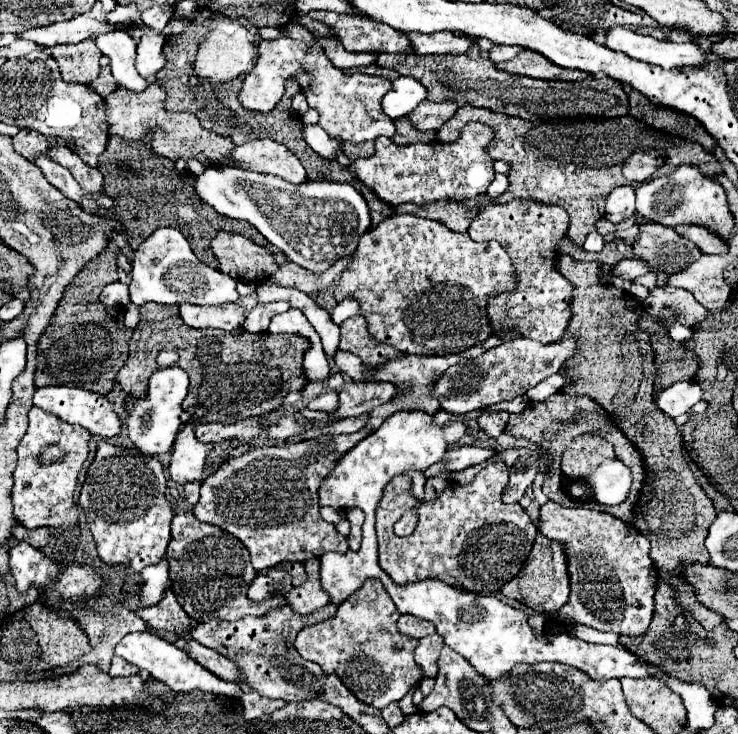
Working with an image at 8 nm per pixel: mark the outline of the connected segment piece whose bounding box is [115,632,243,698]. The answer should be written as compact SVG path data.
M135 632L135 634L127 634L115 648L115 654L125 658L127 662L139 666L141 670L147 670L155 680L167 684L171 690L175 692L191 692L191 690L199 690L203 694L215 694L215 696L227 696L227 698L241 698L243 696L243 688L241 684L235 682L227 682L217 678L215 674L211 674L209 670L205 670L203 666L199 666L195 660L191 660L181 648L177 648L175 644L169 644L163 638L151 636L149 632Z

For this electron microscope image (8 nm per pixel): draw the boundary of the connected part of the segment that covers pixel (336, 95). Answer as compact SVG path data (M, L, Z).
M289 36L263 40L259 44L255 68L243 80L243 88L239 94L243 108L259 112L273 110L279 98L283 96L283 86L289 76L293 76L301 84L301 90L305 92L309 106L315 108L321 116L319 126L331 138L341 138L357 144L365 140L375 140L377 136L391 138L395 134L395 122L389 116L385 116L381 108L383 96L391 90L391 80L369 74L345 74L331 64L323 48L313 44L313 48L309 50L303 42L297 42Z

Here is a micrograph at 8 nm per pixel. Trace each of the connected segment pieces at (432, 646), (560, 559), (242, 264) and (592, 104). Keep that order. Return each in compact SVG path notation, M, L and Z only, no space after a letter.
M431 634L431 636L425 636L425 638L419 640L419 644L415 648L415 660L423 668L425 676L437 674L435 660L439 658L441 646L443 646L443 638L439 638L438 634Z
M535 540L533 550L519 570L519 574L501 588L503 596L519 600L521 604L533 608L535 612L555 612L569 600L569 570L567 570L567 550L557 540Z
M219 232L209 248L217 258L217 268L239 282L263 284L279 270L279 264L265 246L255 244L239 232Z
M471 48L467 56L431 54L431 56L403 56L403 54L379 54L377 64L393 68L401 76L419 80L427 88L427 98L435 102L455 100L459 106L471 104L489 108L507 116L519 116L523 120L537 120L537 116L577 116L577 118L619 118L629 114L629 98L621 84L605 74L589 76L581 82L549 82L525 76L515 76L499 70L491 60L479 56L479 48Z

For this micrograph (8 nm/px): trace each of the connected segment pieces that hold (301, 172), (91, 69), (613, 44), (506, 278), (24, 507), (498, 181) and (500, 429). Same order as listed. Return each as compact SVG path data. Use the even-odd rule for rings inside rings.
M269 138L265 140L251 140L241 144L233 152L235 166L249 168L261 174L275 174L291 184L305 182L305 168L299 158L287 150L283 144L277 144Z
M87 38L77 44L53 46L51 56L57 60L61 76L65 82L91 84L99 76L101 50L95 44L95 38Z
M615 26L607 32L605 46L611 50L625 52L635 60L657 64L665 70L683 68L683 66L703 66L707 64L707 50L695 42L669 42L655 40L651 36L635 34L629 28Z
M389 216L385 218L381 224L377 224L375 228L371 228L367 234L361 236L359 240L359 248L355 250L355 262L351 266L347 266L341 274L341 280L335 288L335 300L339 302L341 298L345 298L345 294L355 296L361 302L361 314L367 320L367 328L371 332L371 336L379 342L391 344L397 350L401 350L403 354L435 354L435 356L443 356L443 354L455 354L455 352L463 352L465 348L477 346L481 344L487 336L491 336L491 326L487 320L487 296L495 294L495 292L505 292L505 290L513 290L515 288L515 278L513 278L513 266L511 260L507 256L507 252L501 248L499 242L489 240L489 242L475 242L469 238L469 234L459 234L449 230L447 226L443 226L441 222L435 220L425 220L425 218L415 218L415 216Z
M41 408L29 410L29 430L23 436L21 444L17 446L19 462L15 468L15 484L13 484L13 506L15 518L19 524L27 528L41 528L41 526L57 526L57 528L73 528L77 526L79 508L73 502L73 490L77 484L79 468L87 458L87 440L89 432L79 426L71 426L57 416L43 412ZM59 446L63 448L65 456L61 460L53 460L49 464L41 464L39 456L45 448Z
M495 174L495 178L493 178L491 186L487 188L487 194L489 194L491 198L495 198L495 196L503 194L503 192L507 190L507 186L509 186L509 182L507 182L507 176L505 176L505 174Z
M481 410L477 422L479 422L479 426L487 432L487 436L491 436L491 438L499 438L499 436L505 432L507 418L509 418L509 412L507 412L507 410L501 410L501 412Z

